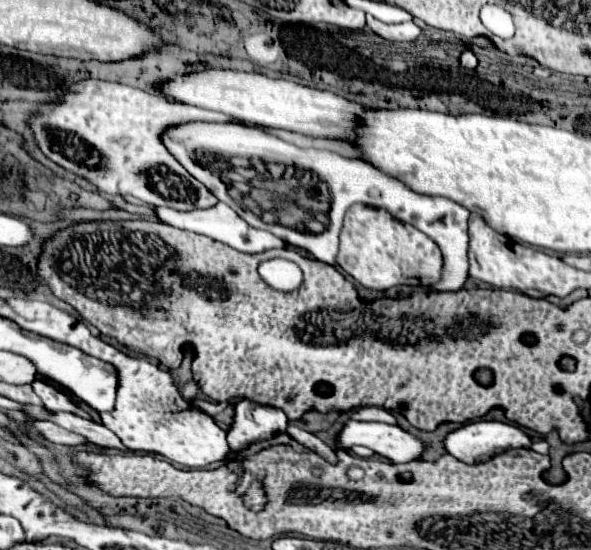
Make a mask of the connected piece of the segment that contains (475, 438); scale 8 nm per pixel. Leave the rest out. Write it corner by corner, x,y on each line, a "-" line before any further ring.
474,421
448,433
444,439
446,451
470,465
488,461
506,449
530,445
532,439
522,427
502,421

